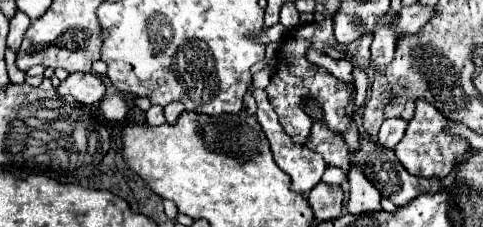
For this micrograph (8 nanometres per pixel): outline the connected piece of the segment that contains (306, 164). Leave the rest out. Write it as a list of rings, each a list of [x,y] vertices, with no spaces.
[[[256,111],[256,117],[258,122],[262,124],[262,128],[264,128],[264,132],[266,132],[266,138],[268,138],[268,142],[270,142],[270,148],[272,148],[272,154],[274,154],[274,162],[276,162],[276,164],[290,176],[290,180],[292,180],[292,182],[290,182],[290,188],[292,188],[294,192],[306,194],[306,192],[310,192],[310,190],[320,182],[320,178],[322,178],[324,170],[326,170],[326,162],[322,160],[320,154],[308,152],[306,146],[292,142],[292,138],[284,132],[284,128],[282,128],[282,124],[280,124],[275,111],[274,113],[274,116],[272,115],[268,118],[268,116],[265,116],[265,113],[258,116]]]

